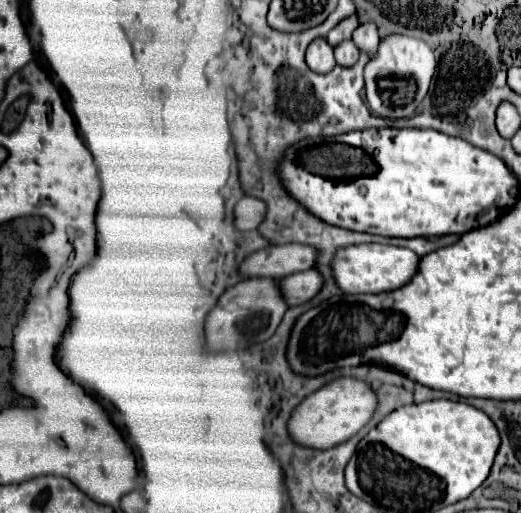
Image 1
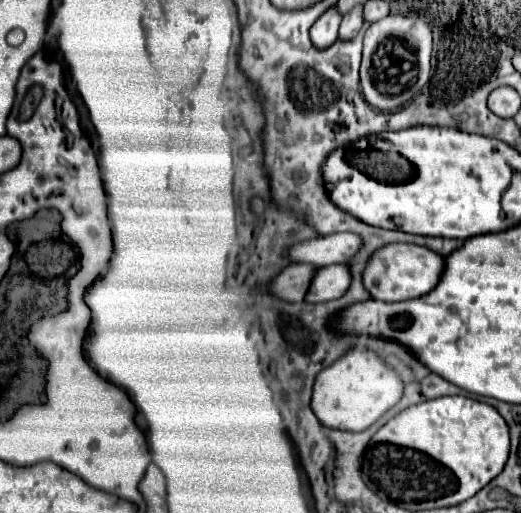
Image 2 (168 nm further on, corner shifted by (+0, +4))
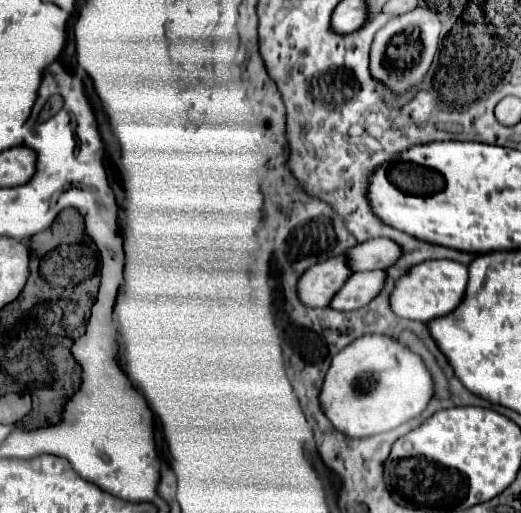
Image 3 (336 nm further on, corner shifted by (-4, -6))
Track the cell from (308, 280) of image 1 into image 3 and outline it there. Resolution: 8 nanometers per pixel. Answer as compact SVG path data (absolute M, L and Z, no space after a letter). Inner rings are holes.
M373 270L373 272L355 272L345 286L335 294L331 300L331 308L335 310L357 310L361 306L367 306L385 286L385 272Z

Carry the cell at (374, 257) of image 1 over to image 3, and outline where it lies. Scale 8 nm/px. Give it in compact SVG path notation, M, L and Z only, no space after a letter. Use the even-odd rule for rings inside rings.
M427 260L423 264L417 264L395 284L395 290L391 294L391 308L397 316L409 320L429 322L433 318L445 316L461 304L467 290L467 276L467 266L457 264L453 260Z

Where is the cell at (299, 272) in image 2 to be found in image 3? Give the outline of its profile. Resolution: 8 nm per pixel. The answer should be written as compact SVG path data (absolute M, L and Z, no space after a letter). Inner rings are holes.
M343 254L313 264L299 278L299 284L297 284L299 300L311 308L329 306L331 298L337 294L337 290L341 290L343 282L347 282L351 274L353 270L349 270L347 256Z

